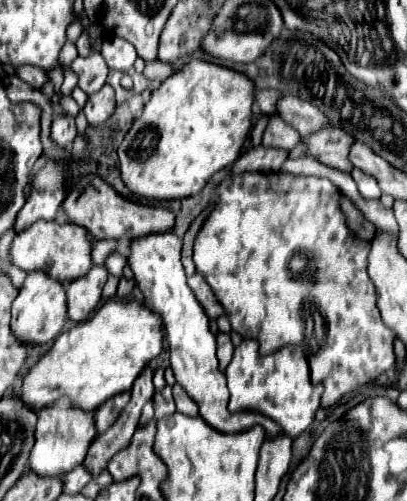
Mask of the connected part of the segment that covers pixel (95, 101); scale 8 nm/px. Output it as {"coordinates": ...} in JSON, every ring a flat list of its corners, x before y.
{"coordinates":[[105,83,101,87,101,91,89,95,87,105,85,105,83,111,87,115,89,125,93,125,93,127,97,127,103,121,107,121,113,115,113,111,115,111,115,89]]}

